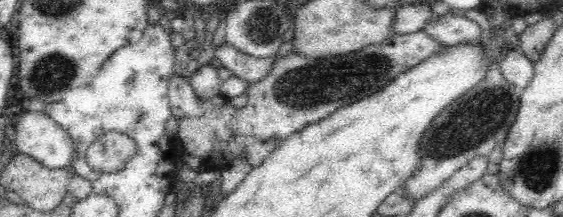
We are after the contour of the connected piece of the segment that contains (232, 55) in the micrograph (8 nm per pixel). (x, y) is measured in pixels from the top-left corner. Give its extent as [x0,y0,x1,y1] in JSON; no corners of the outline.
[214,41,293,84]

